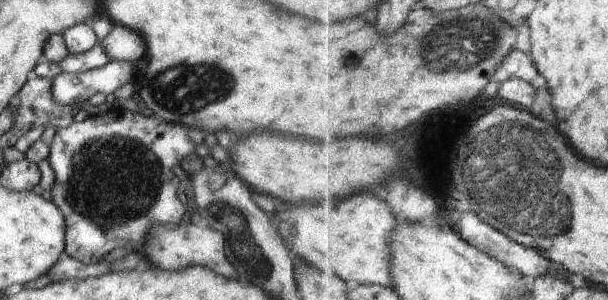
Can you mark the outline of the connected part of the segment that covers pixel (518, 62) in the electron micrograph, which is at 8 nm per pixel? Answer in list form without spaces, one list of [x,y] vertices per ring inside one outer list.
[[[515,49],[495,73],[494,80],[503,84],[511,79],[523,79],[530,82],[535,88],[549,88],[547,78],[537,70],[531,56]]]

